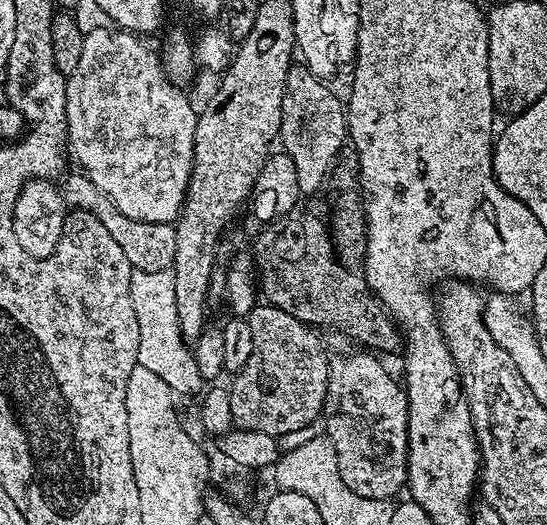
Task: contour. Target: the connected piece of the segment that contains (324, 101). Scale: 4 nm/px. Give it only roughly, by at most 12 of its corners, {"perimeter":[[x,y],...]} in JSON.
{"perimeter":[[306,66],[285,77],[278,142],[304,196],[348,142],[345,105]]}

